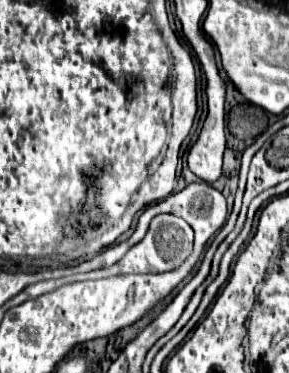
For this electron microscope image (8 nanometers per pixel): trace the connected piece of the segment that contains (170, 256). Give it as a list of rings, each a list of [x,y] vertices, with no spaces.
[[[158,214],[150,222],[146,236],[136,246],[132,246],[124,254],[122,260],[118,260],[116,264],[112,264],[108,268],[82,272],[78,278],[74,276],[74,280],[94,280],[94,278],[106,278],[106,276],[116,276],[116,274],[130,274],[130,272],[168,272],[168,270],[174,270],[192,252],[192,240],[194,240],[194,232],[186,220],[182,220],[174,214]]]

